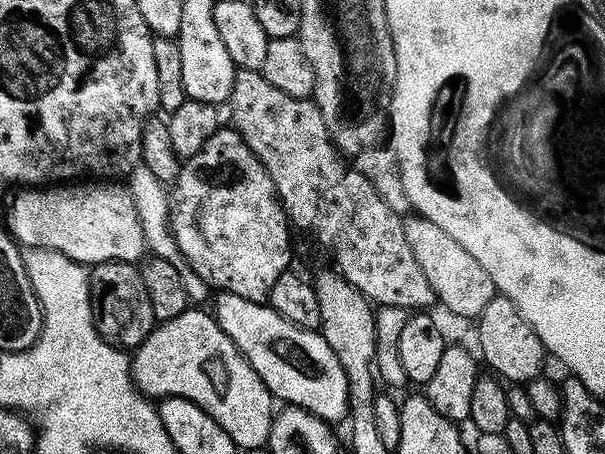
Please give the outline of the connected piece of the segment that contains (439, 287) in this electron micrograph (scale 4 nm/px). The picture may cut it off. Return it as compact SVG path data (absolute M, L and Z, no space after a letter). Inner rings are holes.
M415 215L412 218L407 226L409 243L413 247L413 255L417 255L421 271L425 271L425 279L429 279L429 287L433 287L436 302L459 317L478 319L481 311L485 311L485 303L497 296L489 271L481 267L462 240L454 232L451 234L434 216Z

